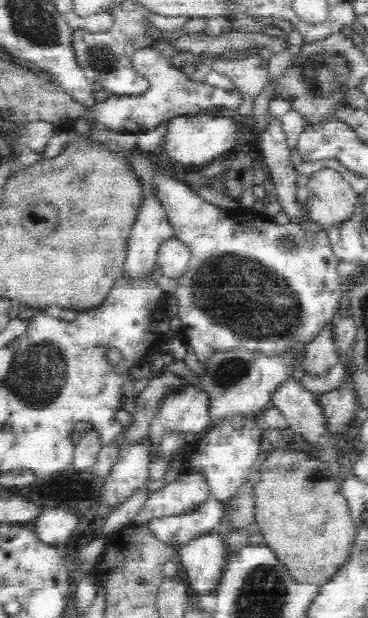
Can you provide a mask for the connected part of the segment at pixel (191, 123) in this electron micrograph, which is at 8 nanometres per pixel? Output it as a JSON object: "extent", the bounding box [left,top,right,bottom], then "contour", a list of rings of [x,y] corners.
{"extent":[163,115,240,166],"contour":[[[193,115],[192,117],[179,116],[167,122],[167,132],[163,136],[163,154],[179,162],[183,166],[201,166],[201,164],[214,164],[226,152],[230,152],[237,144],[240,133],[237,124],[231,117],[211,117],[209,115]]]}

